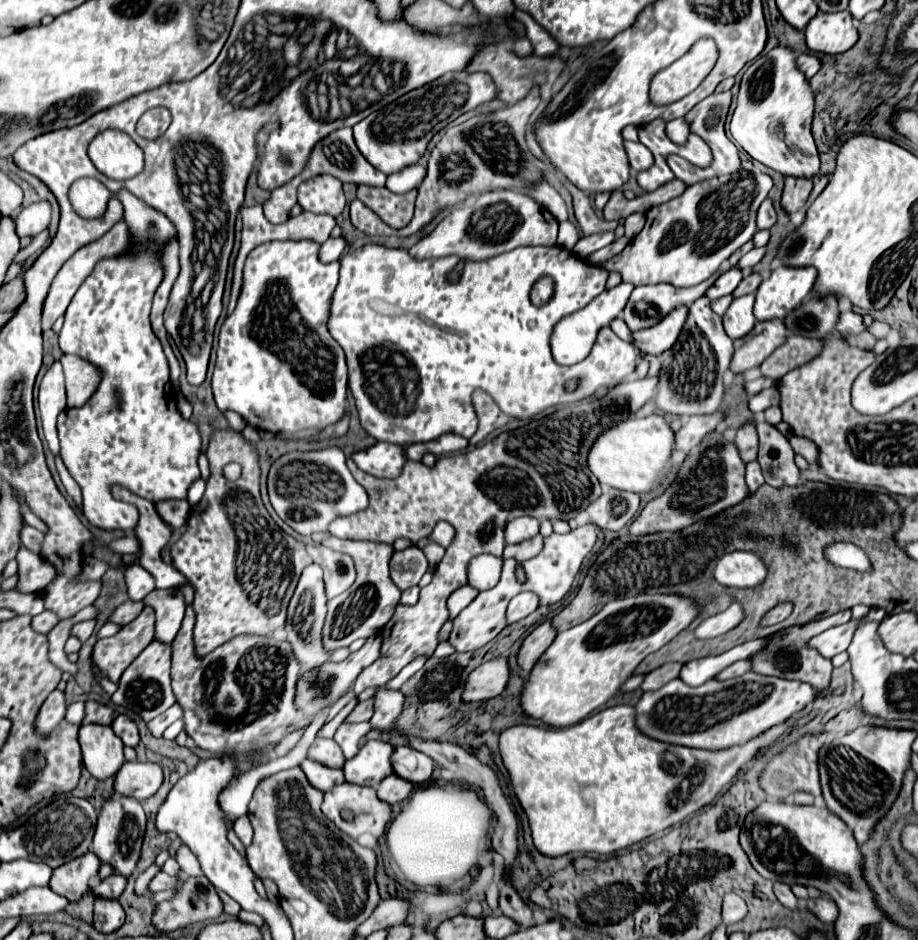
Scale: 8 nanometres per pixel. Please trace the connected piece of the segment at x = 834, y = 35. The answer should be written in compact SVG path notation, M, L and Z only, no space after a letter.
M847 10L835 14L817 12L805 28L807 48L819 54L841 54L857 42L857 28Z

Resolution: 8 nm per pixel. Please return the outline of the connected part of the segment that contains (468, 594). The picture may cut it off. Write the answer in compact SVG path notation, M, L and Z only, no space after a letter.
M469 584L457 588L457 590L449 596L449 600L447 600L447 608L449 608L449 614L451 614L449 618L453 620L477 594L479 594L479 592L475 592L475 588L469 586Z

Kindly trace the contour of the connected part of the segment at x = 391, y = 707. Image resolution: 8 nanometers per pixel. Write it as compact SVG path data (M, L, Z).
M377 688L373 694L373 718L369 720L373 728L391 730L393 720L399 716L399 710L403 710L403 694L399 690L389 688Z

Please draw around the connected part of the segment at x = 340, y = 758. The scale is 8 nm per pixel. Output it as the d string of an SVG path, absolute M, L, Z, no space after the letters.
M315 738L307 756L313 762L323 764L327 768L343 768L345 764L345 756L341 748L335 744L335 740L327 740L327 738Z

